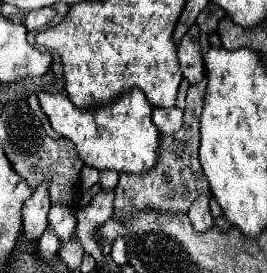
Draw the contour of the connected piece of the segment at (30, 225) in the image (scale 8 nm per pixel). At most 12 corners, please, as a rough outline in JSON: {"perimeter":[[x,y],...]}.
{"perimeter":[[37,186],[23,206],[25,236],[39,240],[51,208],[49,188]]}

